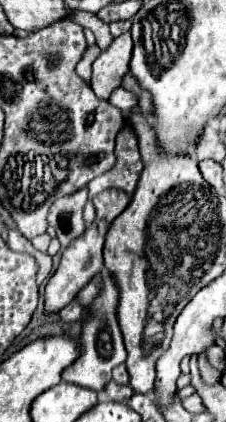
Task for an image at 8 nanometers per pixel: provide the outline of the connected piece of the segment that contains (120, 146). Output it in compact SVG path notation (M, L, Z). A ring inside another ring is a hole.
M124 126L124 130L116 140L116 164L112 170L108 170L106 174L98 176L88 184L90 198L94 198L96 194L108 188L118 188L118 190L124 190L128 196L132 196L142 170L144 170L144 164L138 152L136 136L128 126Z

